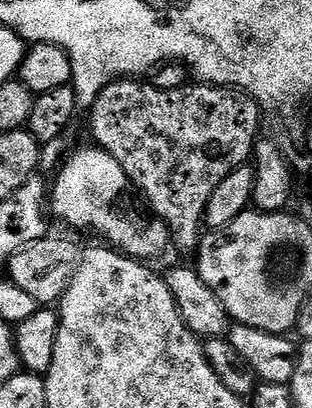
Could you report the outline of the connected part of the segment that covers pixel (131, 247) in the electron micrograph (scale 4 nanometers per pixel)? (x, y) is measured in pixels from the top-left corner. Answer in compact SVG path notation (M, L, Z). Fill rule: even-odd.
M88 146L77 152L57 172L57 181L51 184L51 212L73 228L86 228L102 236L108 247L122 252L133 260L153 262L156 256L171 248L169 228L162 220L154 219L153 224L140 228L117 203L127 189L125 171L101 148Z

